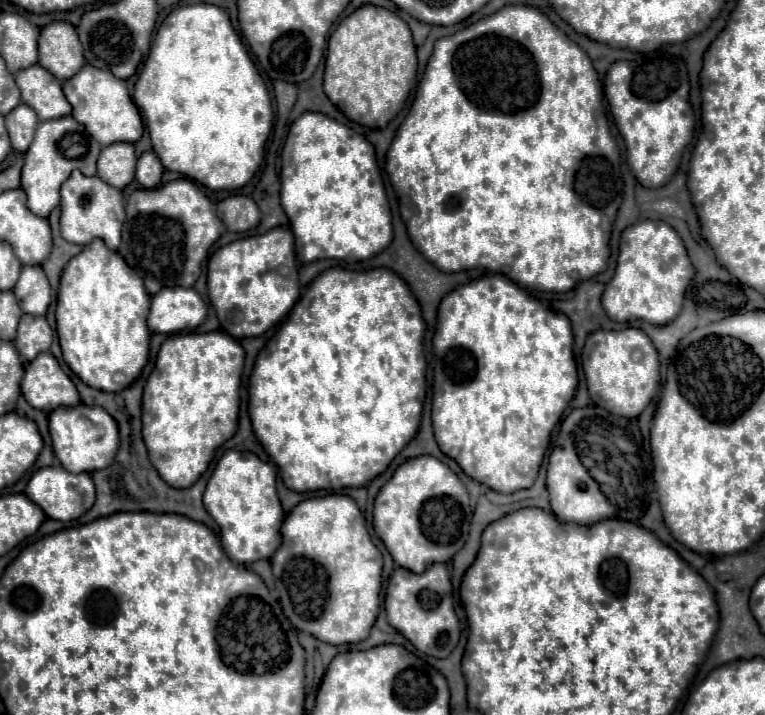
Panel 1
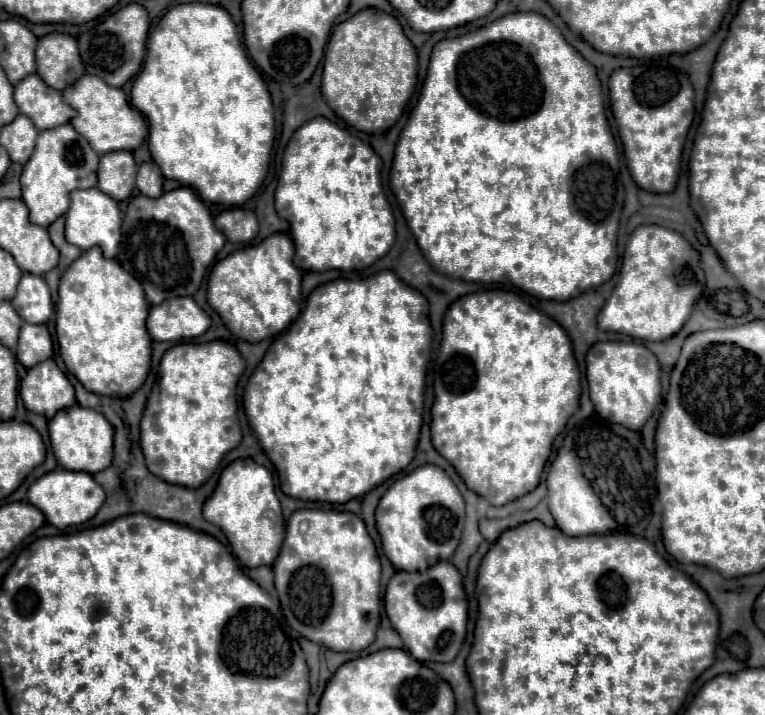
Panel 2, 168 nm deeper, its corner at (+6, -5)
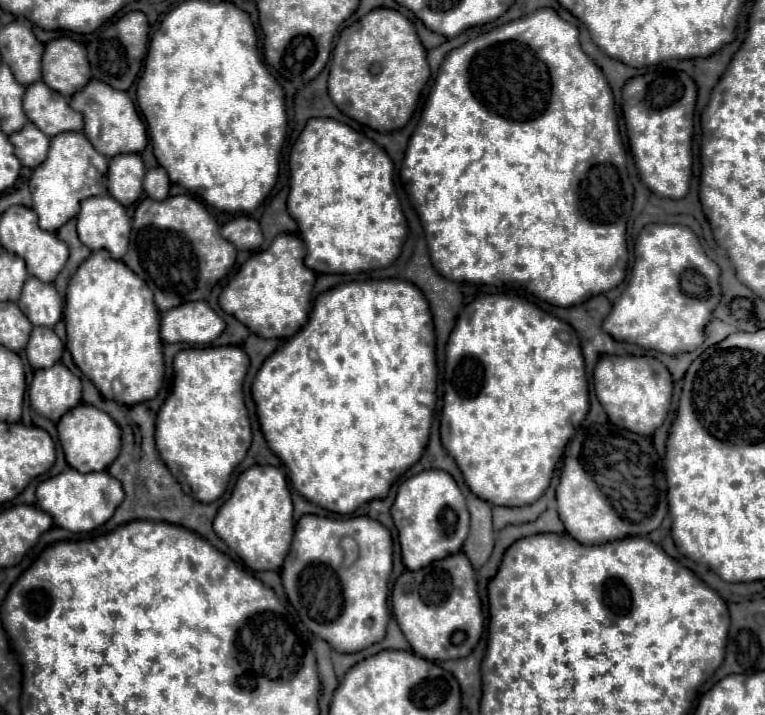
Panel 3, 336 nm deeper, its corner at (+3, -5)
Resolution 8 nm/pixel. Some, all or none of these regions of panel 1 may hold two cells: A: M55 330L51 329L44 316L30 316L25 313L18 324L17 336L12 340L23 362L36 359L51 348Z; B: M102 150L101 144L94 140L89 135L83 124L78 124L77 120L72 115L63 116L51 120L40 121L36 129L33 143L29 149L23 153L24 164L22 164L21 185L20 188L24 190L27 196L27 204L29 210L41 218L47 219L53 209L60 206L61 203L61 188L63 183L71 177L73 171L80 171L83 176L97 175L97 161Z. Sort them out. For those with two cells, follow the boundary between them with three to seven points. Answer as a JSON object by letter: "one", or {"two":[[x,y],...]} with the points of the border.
{"A":"one","B":"one"}

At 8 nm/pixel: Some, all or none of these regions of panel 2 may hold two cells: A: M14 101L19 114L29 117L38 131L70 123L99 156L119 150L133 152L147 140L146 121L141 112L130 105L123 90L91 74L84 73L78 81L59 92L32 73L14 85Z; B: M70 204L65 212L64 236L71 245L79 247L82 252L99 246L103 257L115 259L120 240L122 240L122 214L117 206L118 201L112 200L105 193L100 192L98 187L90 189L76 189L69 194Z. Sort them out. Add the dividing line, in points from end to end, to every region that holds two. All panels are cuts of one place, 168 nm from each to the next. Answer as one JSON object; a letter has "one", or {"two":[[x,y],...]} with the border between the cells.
{"A":{"two":[[62,92],[62,98],[75,112],[70,122]]},"B":"one"}

